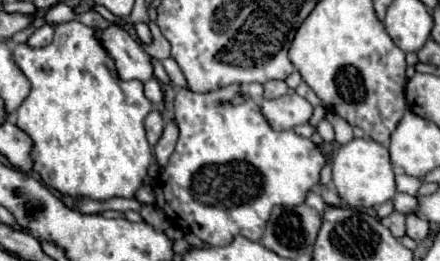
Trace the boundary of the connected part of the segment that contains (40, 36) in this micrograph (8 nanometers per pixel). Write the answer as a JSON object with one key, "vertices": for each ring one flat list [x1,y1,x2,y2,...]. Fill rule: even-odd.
{"vertices":[[45,24,45,26,41,26,39,30,35,30,35,32,31,34,31,38,27,40,27,44,33,46,33,48,43,48,43,46,47,46,51,40,53,40,53,26]]}

